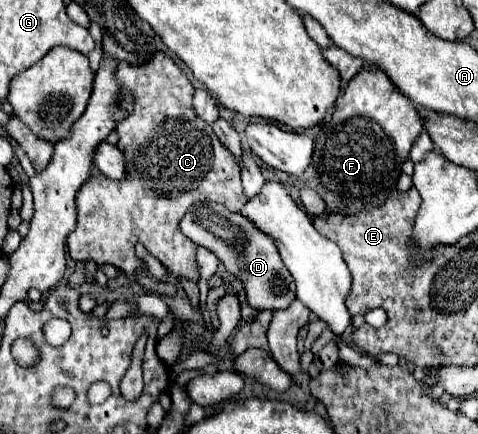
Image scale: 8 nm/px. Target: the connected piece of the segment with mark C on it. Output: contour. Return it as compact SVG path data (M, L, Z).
M157 52L143 66L121 64L117 78L121 86L135 98L133 112L115 128L119 134L117 148L125 154L127 160L127 178L109 180L107 176L97 174L83 184L77 194L77 228L67 238L69 256L75 262L95 262L97 266L113 264L125 274L135 274L137 270L145 270L145 266L135 258L135 244L143 244L173 276L199 280L199 268L195 264L197 246L187 240L187 236L183 236L179 230L179 220L183 218L183 212L187 212L187 208L195 202L217 202L231 212L239 212L247 202L247 196L241 188L239 164L235 156L219 142L213 128L195 114L195 88L165 52Z

